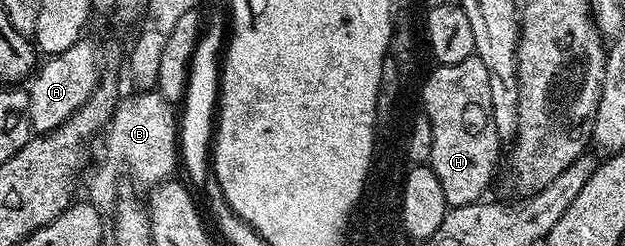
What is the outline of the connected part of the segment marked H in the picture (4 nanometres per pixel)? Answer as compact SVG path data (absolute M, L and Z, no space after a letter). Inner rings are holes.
M476 56L464 59L460 63L438 65L430 73L426 86L422 89L424 115L432 123L432 155L428 162L434 170L440 187L444 187L444 199L447 206L473 205L483 200L482 192L490 185L494 177L494 164L498 161L500 138L494 126L492 115L492 87L488 87L488 70Z

